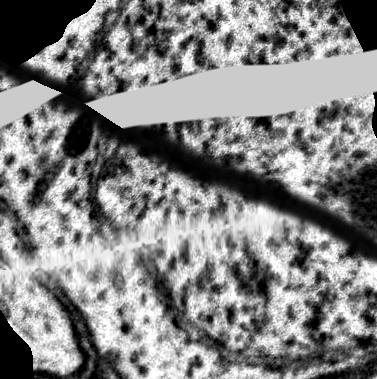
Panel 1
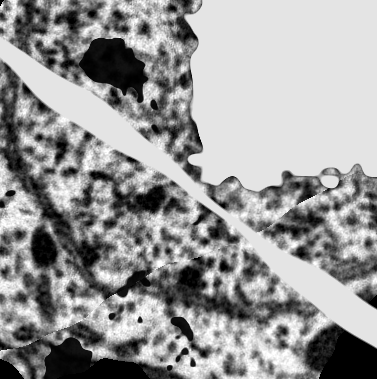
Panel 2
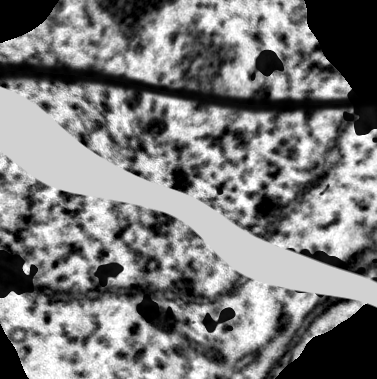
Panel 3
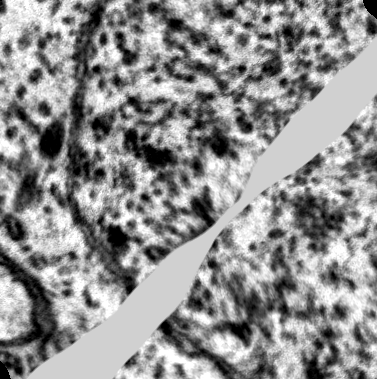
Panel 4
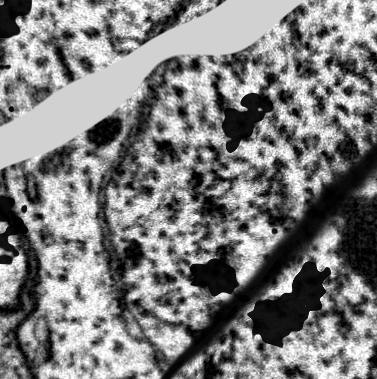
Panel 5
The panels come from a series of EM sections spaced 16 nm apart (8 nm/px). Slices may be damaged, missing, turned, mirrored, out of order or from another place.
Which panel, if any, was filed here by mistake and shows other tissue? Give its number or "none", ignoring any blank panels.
none

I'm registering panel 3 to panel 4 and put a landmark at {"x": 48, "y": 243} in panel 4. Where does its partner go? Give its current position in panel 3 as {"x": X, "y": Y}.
{"x": 261, "y": 319}

